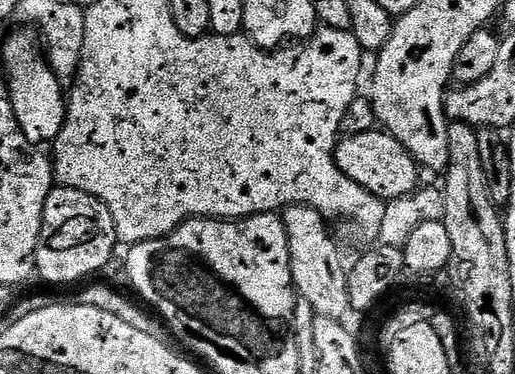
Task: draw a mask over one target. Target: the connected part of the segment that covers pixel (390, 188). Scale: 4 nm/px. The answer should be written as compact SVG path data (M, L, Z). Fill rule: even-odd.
M381 131L358 132L355 136L343 135L334 149L334 160L337 162L339 170L348 178L352 178L352 182L364 186L364 190L368 190L373 196L379 196L381 200L389 201L398 199L419 187L418 168L420 168L420 164L398 139L390 135L389 131Z

